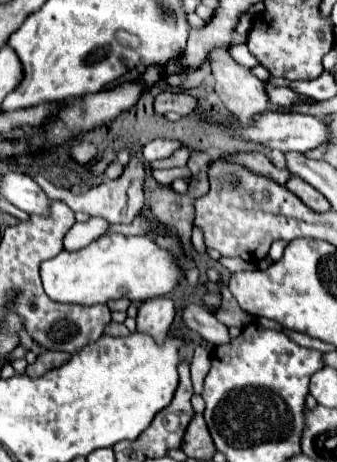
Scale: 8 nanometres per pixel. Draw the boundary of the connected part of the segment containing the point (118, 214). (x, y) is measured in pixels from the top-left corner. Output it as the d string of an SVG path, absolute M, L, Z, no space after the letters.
M132 151L130 153L130 163L124 167L124 171L122 171L122 175L118 179L114 179L112 183L102 183L98 187L92 187L92 189L84 191L82 195L72 195L70 191L46 181L42 175L29 173L29 176L46 191L52 201L66 201L68 207L72 207L72 211L82 211L82 213L88 213L90 217L102 217L108 223L124 223L124 225L132 223L134 217L138 215L140 207L144 207L144 203L146 203L146 189L144 189L146 175L148 175L148 171L144 167L142 151Z

